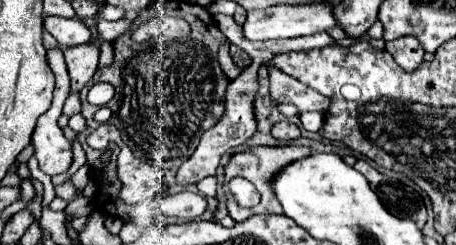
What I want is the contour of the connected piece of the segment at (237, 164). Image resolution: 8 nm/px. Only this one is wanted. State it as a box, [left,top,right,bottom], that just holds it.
[224,146,311,222]

